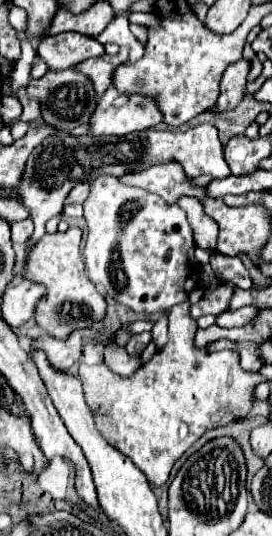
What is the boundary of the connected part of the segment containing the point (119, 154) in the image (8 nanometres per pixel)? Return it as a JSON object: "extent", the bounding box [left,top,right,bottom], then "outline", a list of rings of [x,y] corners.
{"extent":[19,124,231,247],"outline":[[[201,124],[187,132],[157,132],[143,130],[139,134],[125,134],[123,138],[91,138],[91,136],[71,136],[71,134],[53,134],[35,152],[29,156],[27,166],[21,174],[19,192],[25,196],[25,206],[29,206],[33,218],[34,231],[28,241],[28,247],[35,246],[39,238],[46,233],[45,225],[49,218],[61,214],[63,202],[71,188],[79,182],[91,182],[103,174],[123,176],[129,172],[147,170],[149,166],[177,160],[187,176],[213,176],[215,180],[231,176],[231,170],[223,158],[223,146],[217,138],[217,128],[213,124]]]}

